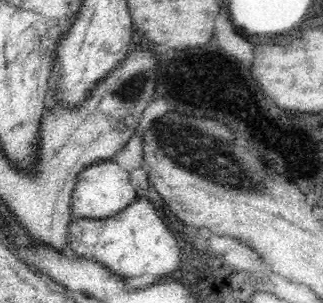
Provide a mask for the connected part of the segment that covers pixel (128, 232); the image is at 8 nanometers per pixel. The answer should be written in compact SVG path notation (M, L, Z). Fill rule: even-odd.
M139 198L113 216L72 219L68 236L69 248L80 257L93 257L111 271L131 278L151 274L165 279L179 268L181 246L177 246L173 230L163 224L163 218L159 218L155 206L145 198Z

